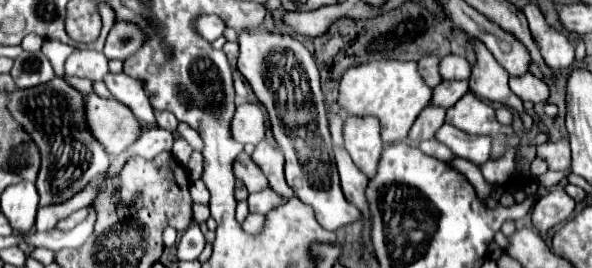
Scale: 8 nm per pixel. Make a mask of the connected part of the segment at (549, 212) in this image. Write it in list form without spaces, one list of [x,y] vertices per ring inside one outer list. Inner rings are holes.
[[[562,185],[550,189],[534,205],[534,213],[532,213],[534,229],[540,233],[546,233],[554,225],[568,219],[574,211],[574,205],[576,205],[576,201],[564,191]]]

